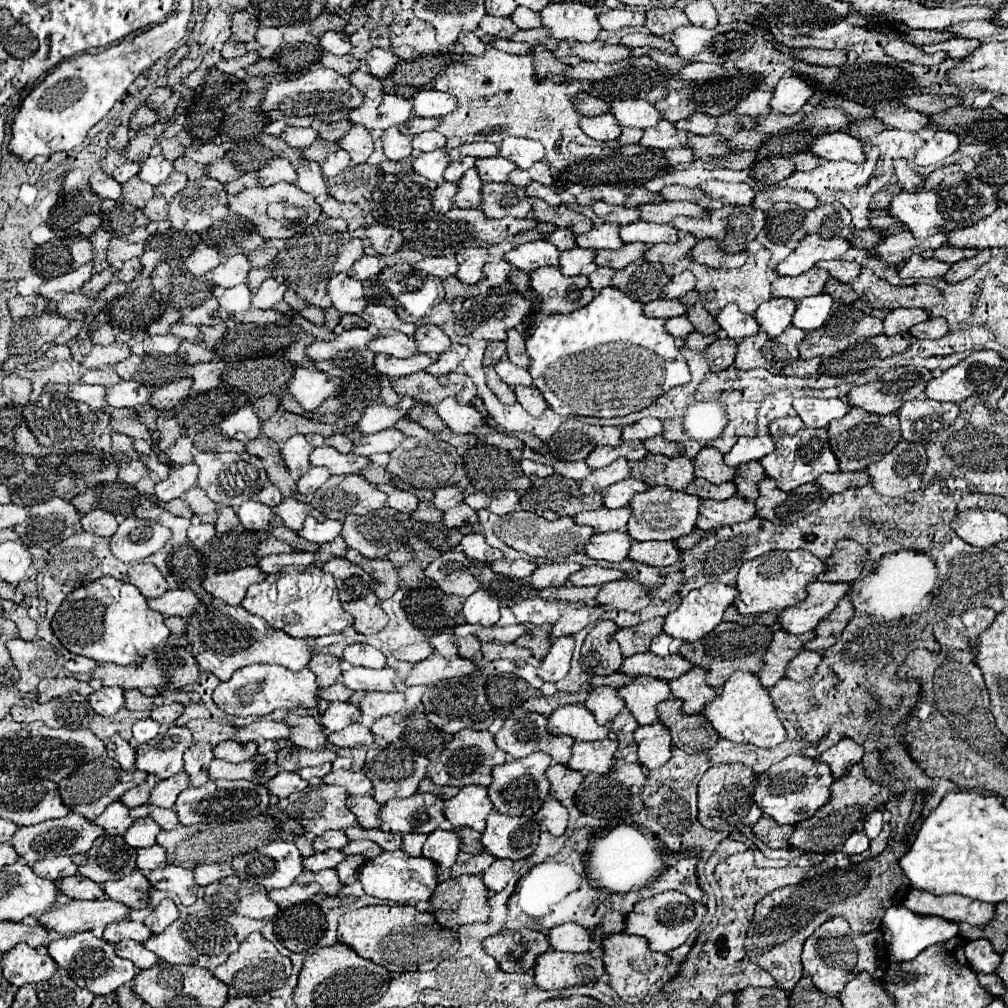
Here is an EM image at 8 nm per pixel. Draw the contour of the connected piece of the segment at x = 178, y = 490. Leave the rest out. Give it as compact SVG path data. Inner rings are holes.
M193 462L183 464L183 466L173 466L169 476L163 482L155 484L157 500L167 502L167 500L173 500L173 498L181 498L187 490L195 488L197 472L199 472L199 468Z

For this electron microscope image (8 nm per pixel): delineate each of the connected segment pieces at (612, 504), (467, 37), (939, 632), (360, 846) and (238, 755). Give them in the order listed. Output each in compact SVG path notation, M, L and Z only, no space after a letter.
M625 478L625 480L609 486L603 492L603 506L605 508L621 508L621 506L627 506L631 494L643 492L647 488L649 486L645 486L645 482L639 482L639 480L633 480L633 478Z
M463 32L463 34L459 34L459 40L457 40L463 48L465 48L465 52L467 54L483 54L485 50L487 50L487 44L483 44L481 42L481 38L477 38L473 32Z
M983 606L971 608L957 616L949 614L933 626L933 634L941 644L941 650L971 648L973 654L977 654L977 646L971 644L971 640L975 640L979 632L987 630L987 626L991 626L995 616L997 616L995 610Z
M355 840L355 842L347 842L347 846L343 846L343 854L359 854L359 856L365 856L365 852L371 848L373 844L367 842L367 840Z
M225 740L225 742L219 742L215 748L213 748L213 756L215 758L223 758L227 762L245 762L247 758L251 758L253 754L257 752L257 744L255 742L249 742L249 744L239 744L235 740Z

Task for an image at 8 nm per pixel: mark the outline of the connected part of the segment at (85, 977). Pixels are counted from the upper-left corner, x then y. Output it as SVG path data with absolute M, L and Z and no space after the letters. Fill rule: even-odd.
M79 932L51 940L47 950L49 956L57 962L57 966L69 972L77 986L91 990L93 994L111 994L137 976L137 968L133 966L133 962L119 958L109 942L103 942L103 938L97 938L91 932Z

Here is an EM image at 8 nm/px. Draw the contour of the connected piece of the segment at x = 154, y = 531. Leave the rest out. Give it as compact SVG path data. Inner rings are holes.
M125 518L111 536L111 552L121 562L137 562L155 554L171 538L171 532L155 520Z

